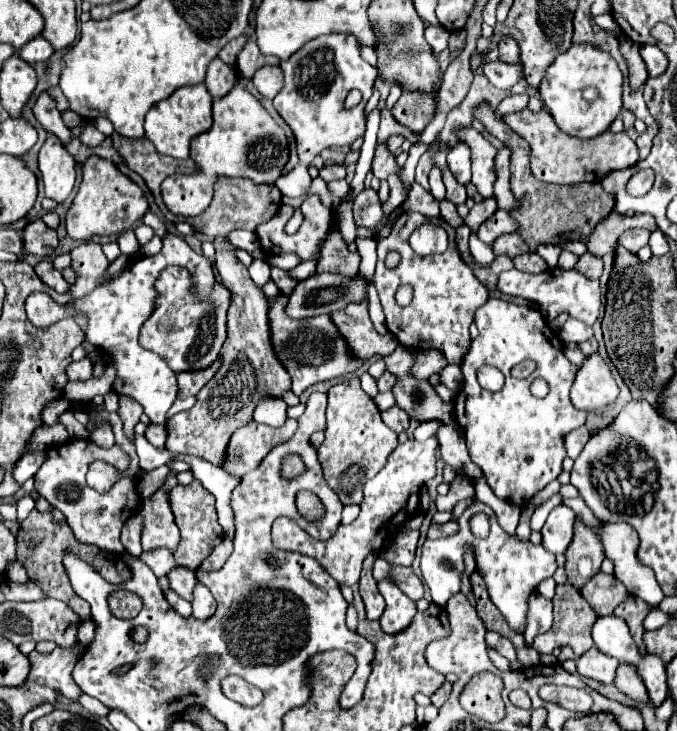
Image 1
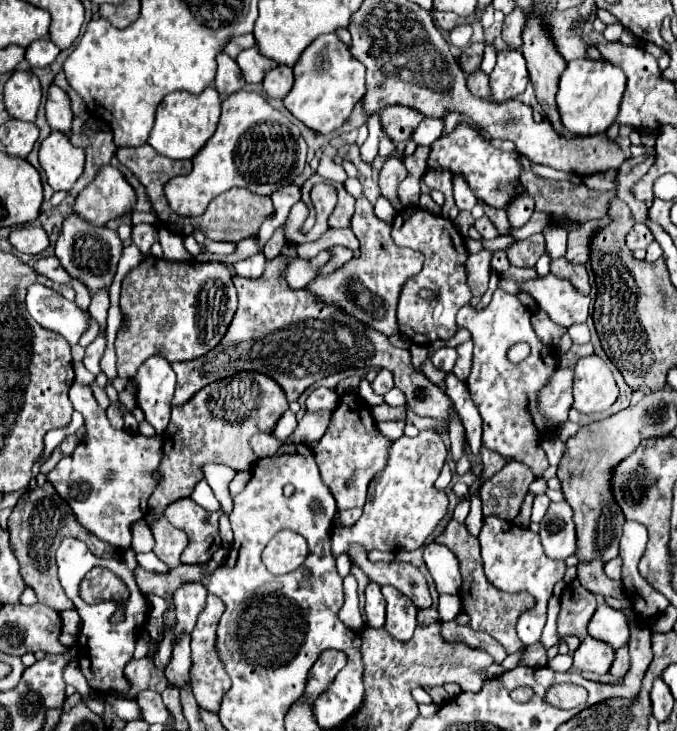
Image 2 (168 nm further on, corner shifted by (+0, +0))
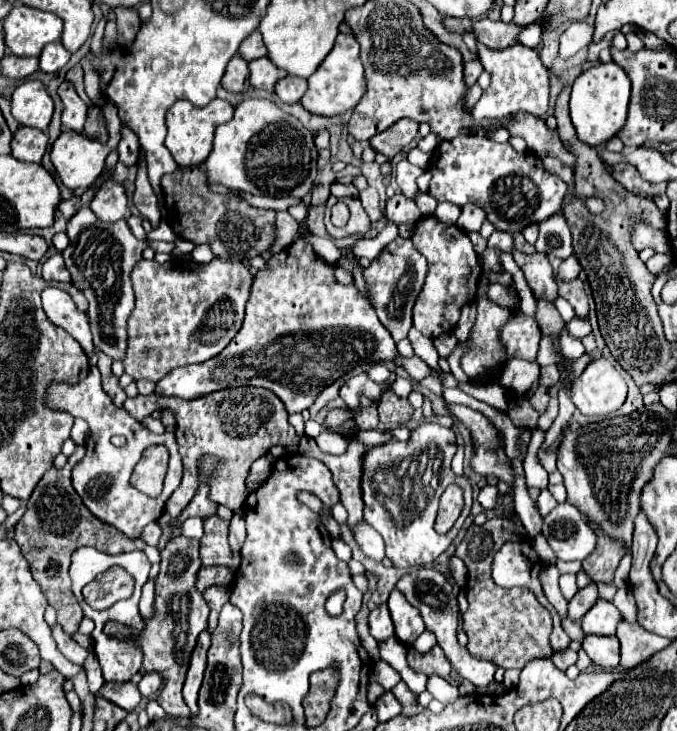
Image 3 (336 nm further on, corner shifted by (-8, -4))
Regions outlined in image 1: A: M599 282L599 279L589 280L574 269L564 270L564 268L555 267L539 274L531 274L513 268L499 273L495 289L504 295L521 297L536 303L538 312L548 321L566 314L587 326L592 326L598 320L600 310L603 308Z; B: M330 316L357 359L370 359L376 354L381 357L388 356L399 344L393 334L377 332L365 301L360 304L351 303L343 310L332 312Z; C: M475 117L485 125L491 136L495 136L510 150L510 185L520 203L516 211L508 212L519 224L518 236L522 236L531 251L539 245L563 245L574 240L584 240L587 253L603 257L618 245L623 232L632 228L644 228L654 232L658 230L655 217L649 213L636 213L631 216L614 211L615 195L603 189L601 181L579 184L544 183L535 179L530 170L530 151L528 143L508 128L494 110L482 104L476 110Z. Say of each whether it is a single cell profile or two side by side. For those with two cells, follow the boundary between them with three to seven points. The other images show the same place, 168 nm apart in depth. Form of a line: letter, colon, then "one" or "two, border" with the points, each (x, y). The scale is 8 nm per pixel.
A: one
B: one
C: two, border (613, 211), (588, 234), (585, 240)

